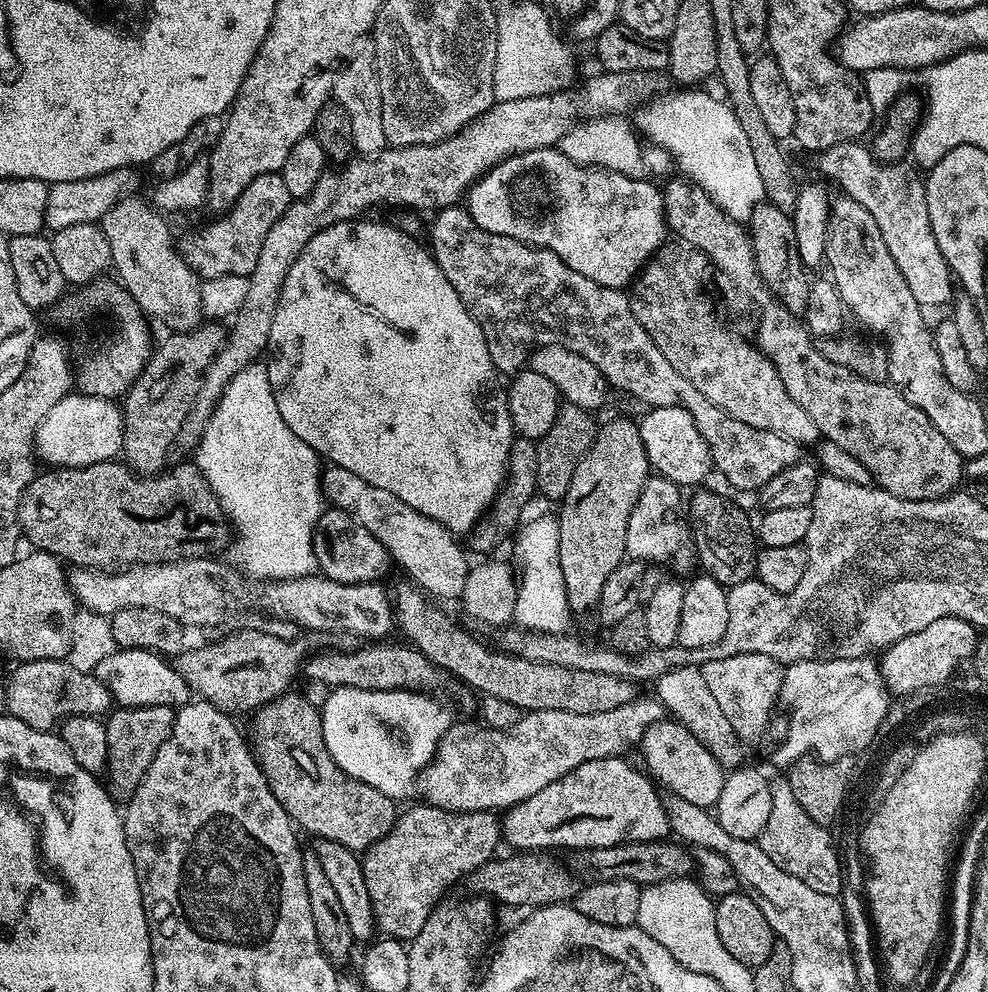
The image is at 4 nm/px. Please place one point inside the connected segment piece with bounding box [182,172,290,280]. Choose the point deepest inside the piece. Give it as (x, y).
(229, 245)

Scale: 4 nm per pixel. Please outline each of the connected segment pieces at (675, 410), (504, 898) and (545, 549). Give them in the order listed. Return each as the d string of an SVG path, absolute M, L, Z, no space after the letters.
M656 407L646 414L639 421L640 437L651 469L682 488L700 483L712 468L714 450L698 430L690 412L684 407Z
M524 850L519 854L508 854L505 860L493 858L487 860L478 870L467 877L466 884L473 888L473 893L493 901L501 900L504 904L521 904L524 910L535 910L546 904L563 904L571 901L580 891L581 881L572 877L572 872L564 864L555 860L555 855L544 850Z
M555 515L540 516L537 520L526 524L519 529L520 537L516 540L516 556L520 559L520 568L524 573L519 573L518 576L519 592L516 600L515 623L520 623L521 629L528 632L567 633L570 613L566 598L566 582L562 578L562 562L560 561L560 521Z

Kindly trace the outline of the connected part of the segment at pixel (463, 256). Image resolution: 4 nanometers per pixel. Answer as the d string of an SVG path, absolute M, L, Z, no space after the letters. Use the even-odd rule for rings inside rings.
M463 205L439 209L435 216L430 232L430 251L436 264L448 273L456 290L460 284L496 284L496 268L500 268L500 264L508 268L508 276L520 276L529 266L529 261L555 259L553 252L547 248L529 247L514 238L479 227Z

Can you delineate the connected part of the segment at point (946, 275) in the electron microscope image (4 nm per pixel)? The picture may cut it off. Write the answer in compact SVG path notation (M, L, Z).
M848 141L819 153L819 170L838 182L843 195L854 199L870 212L886 248L919 304L929 308L946 303L954 282L949 261L943 256L930 226L924 180L909 163L881 163L867 145L862 145L857 141Z

